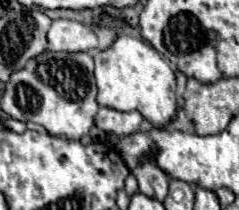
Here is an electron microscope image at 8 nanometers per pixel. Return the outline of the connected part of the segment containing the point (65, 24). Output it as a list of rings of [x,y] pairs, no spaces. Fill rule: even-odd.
[[[60,18],[48,30],[48,48],[54,52],[94,52],[98,38],[92,26]]]

